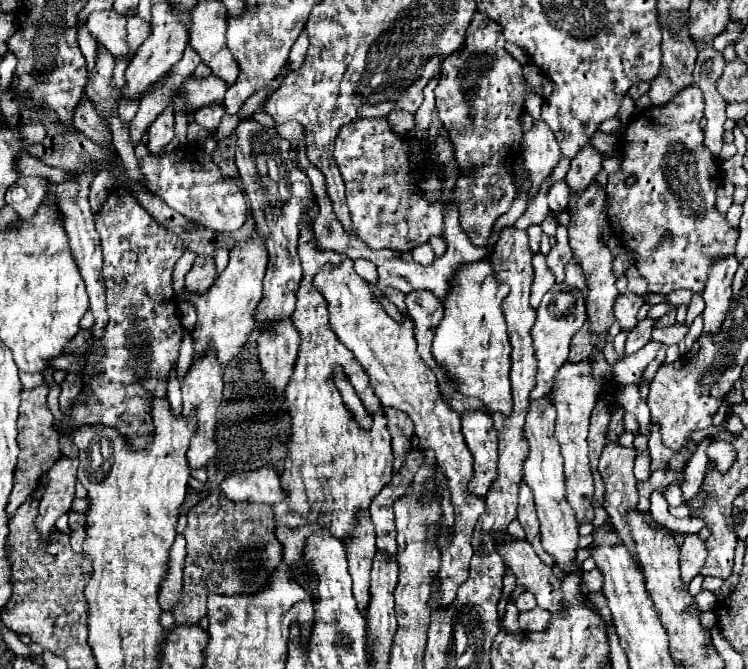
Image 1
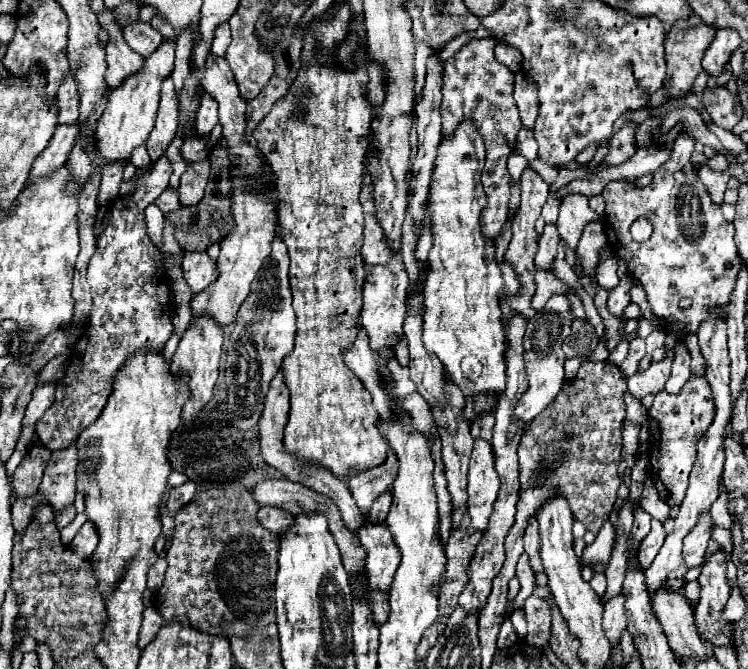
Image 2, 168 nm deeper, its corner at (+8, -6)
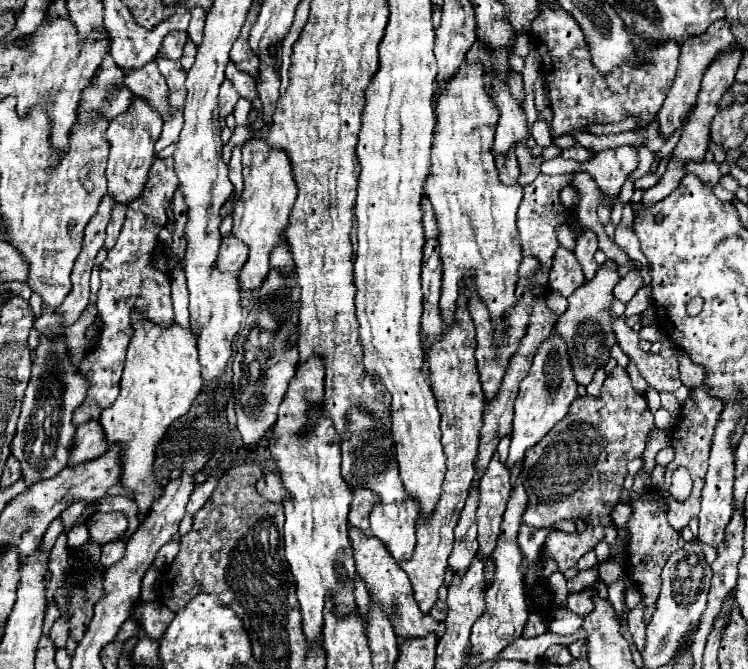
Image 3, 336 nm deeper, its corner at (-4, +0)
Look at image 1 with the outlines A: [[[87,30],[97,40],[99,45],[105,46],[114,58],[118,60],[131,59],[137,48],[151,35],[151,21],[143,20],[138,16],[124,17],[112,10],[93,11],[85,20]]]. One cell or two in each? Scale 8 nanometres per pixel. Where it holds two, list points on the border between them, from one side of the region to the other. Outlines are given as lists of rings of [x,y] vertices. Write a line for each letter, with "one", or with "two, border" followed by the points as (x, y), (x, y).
A: two, border (127, 17), (126, 42), (132, 53)

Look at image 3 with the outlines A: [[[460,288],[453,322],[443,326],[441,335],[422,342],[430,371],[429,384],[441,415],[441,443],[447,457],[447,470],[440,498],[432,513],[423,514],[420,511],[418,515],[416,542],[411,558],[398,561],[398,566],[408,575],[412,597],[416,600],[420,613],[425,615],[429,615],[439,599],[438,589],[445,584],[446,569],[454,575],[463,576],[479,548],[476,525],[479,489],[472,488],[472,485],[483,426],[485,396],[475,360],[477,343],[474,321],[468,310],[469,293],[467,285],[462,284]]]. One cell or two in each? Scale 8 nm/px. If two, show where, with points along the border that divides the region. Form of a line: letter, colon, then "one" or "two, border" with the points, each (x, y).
A: two, border (472, 488), (465, 499), (454, 528), (454, 540), (446, 560), (448, 567)

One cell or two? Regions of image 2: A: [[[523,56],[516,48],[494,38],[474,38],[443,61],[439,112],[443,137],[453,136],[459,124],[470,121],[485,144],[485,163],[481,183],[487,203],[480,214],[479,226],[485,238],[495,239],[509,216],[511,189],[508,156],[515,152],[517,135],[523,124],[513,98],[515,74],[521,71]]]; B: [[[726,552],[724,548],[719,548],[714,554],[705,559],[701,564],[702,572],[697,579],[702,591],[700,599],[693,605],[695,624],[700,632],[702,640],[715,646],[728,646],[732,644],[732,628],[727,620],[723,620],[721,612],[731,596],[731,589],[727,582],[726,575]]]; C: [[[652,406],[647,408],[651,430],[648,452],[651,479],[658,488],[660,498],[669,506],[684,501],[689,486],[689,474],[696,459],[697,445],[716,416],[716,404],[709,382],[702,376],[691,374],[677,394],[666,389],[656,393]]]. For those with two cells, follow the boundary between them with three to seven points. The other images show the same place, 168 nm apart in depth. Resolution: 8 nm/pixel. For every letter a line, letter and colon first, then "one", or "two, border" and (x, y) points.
A: two, border (498, 41), (493, 48), (495, 59), (499, 63), (503, 63), (514, 74)
B: one
C: one

